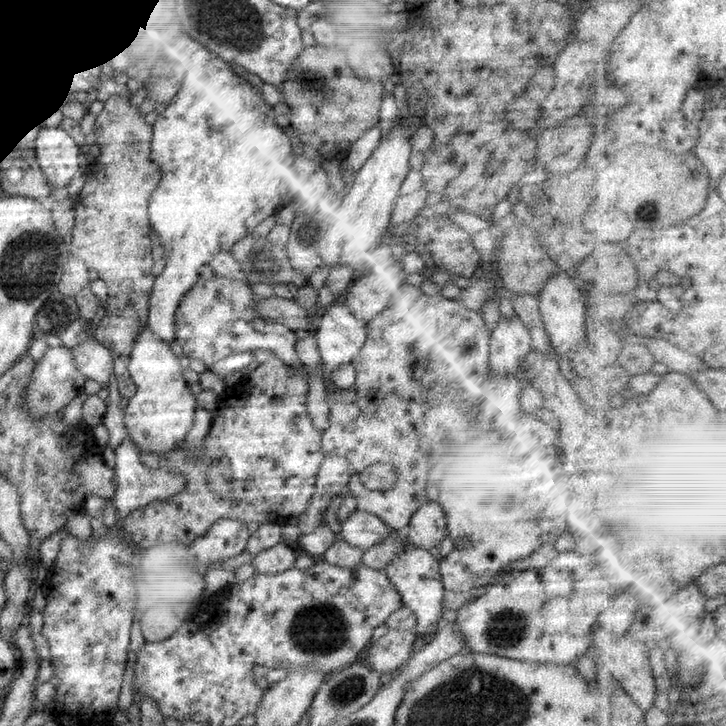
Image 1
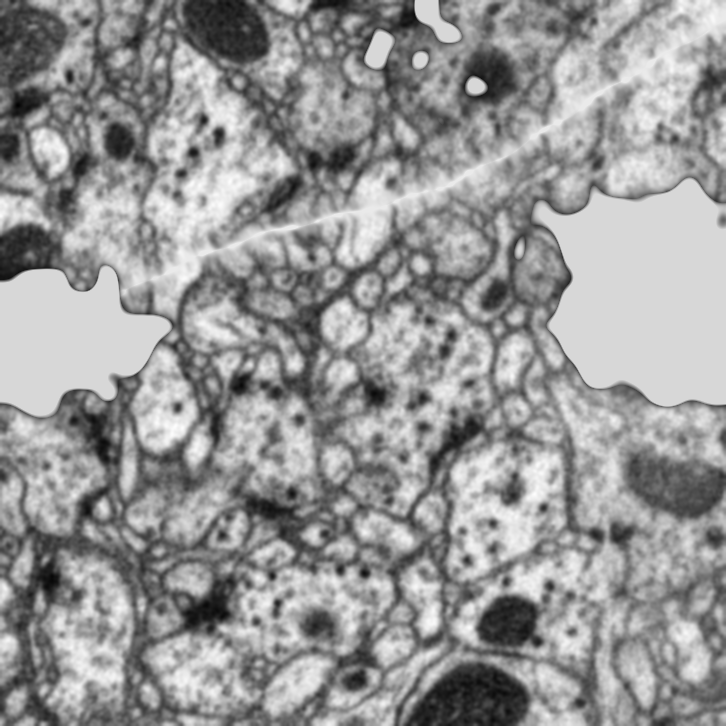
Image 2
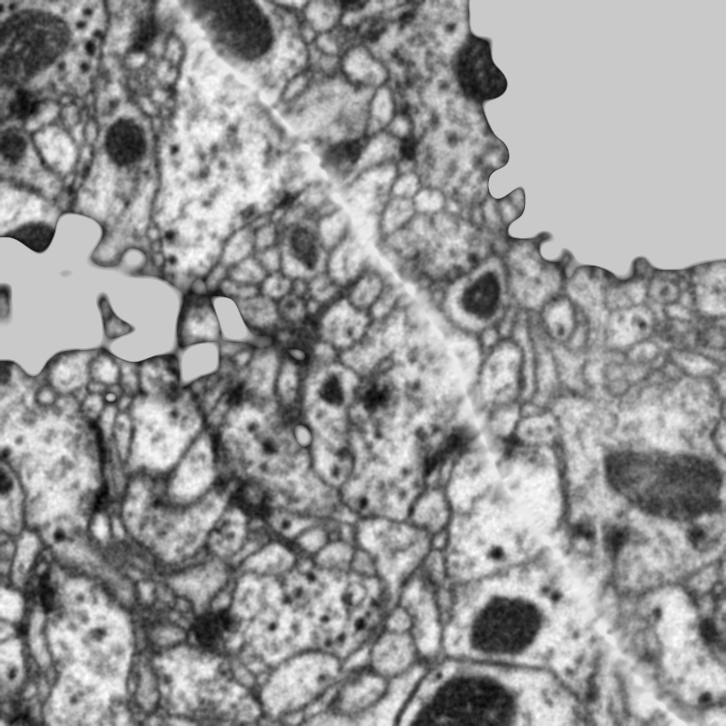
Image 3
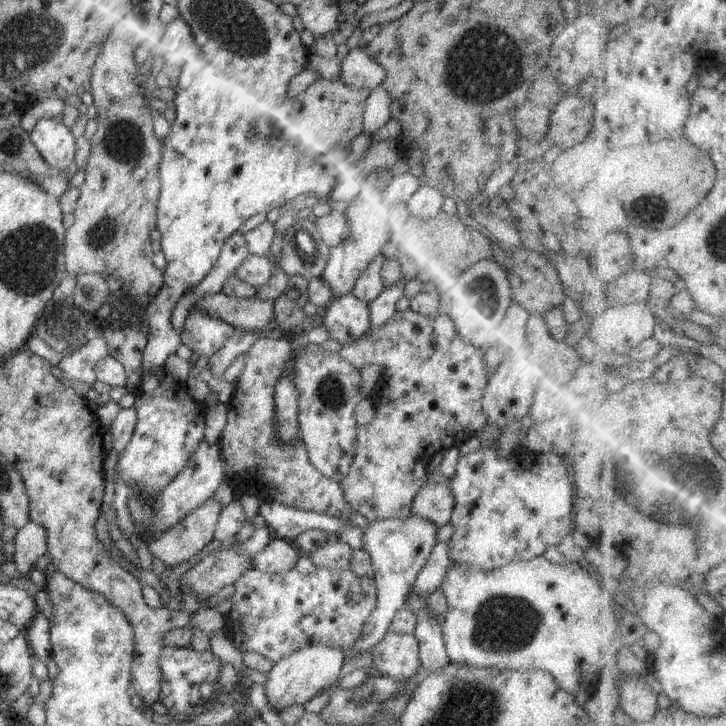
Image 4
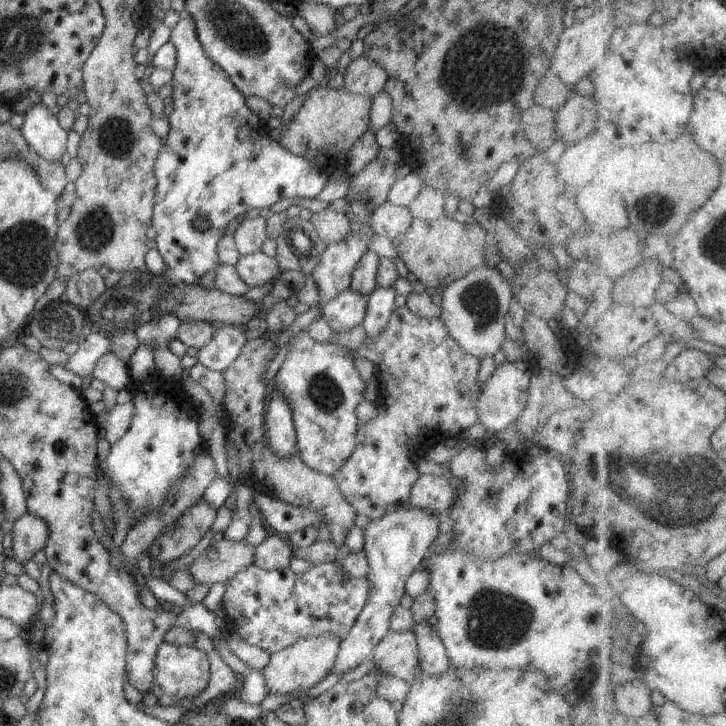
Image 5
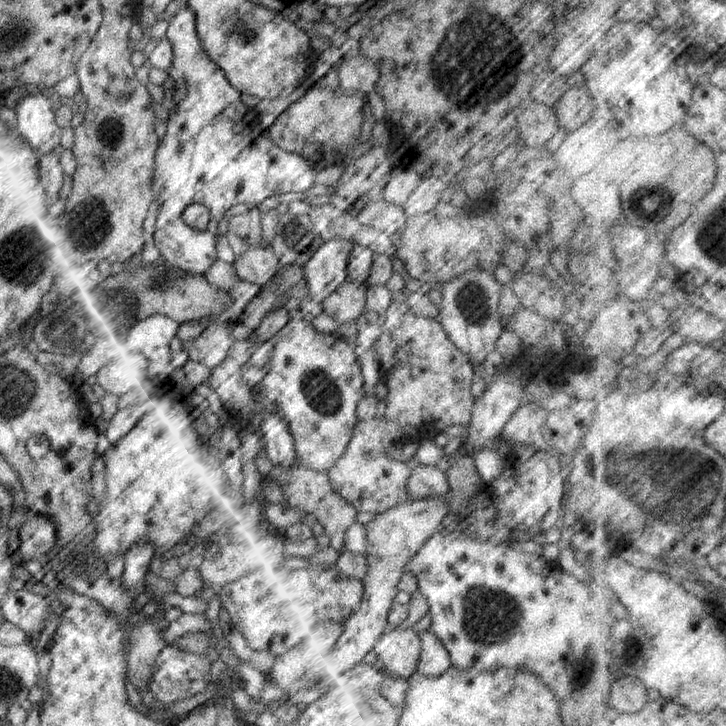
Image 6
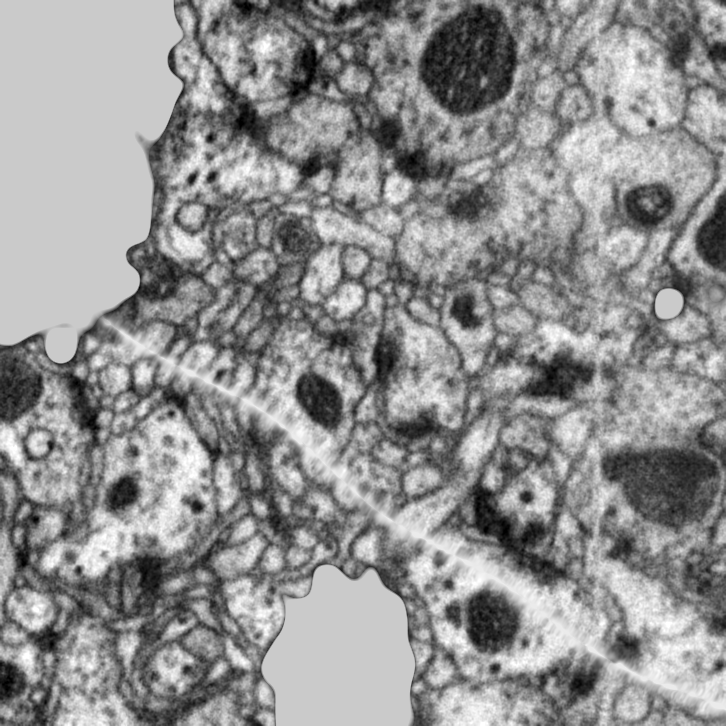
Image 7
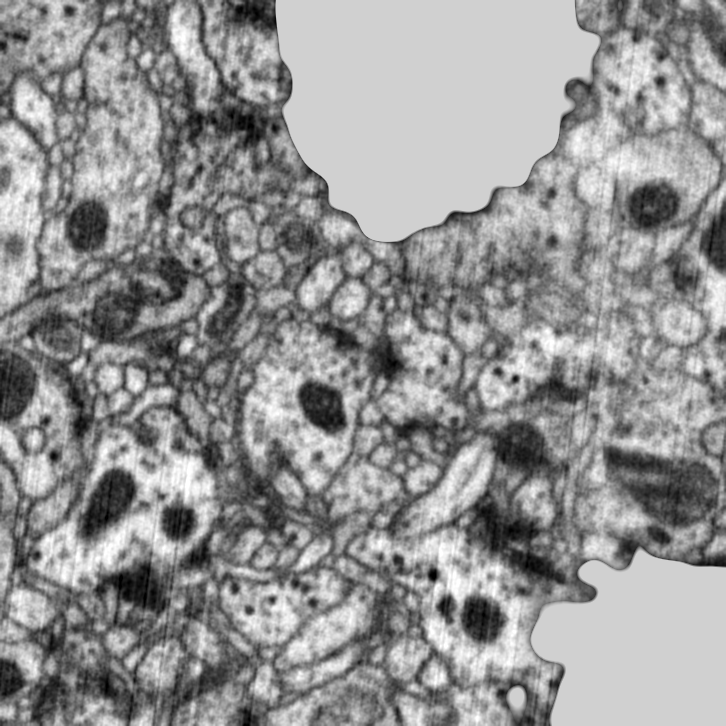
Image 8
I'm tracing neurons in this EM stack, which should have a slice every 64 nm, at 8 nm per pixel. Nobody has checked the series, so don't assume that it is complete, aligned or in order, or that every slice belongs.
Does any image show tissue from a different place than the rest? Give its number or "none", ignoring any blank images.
none

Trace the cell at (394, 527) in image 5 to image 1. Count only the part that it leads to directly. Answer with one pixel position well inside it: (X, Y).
(363, 531)

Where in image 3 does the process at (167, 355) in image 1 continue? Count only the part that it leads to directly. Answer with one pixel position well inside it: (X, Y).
(166, 414)

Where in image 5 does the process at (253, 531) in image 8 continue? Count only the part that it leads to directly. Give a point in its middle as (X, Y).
(223, 559)

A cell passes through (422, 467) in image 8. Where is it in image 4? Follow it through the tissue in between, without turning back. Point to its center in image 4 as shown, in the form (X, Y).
(435, 502)

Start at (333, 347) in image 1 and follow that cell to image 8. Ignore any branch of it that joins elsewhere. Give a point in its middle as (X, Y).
(353, 296)

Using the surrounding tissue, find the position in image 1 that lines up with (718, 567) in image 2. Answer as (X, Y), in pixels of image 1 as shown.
(710, 565)

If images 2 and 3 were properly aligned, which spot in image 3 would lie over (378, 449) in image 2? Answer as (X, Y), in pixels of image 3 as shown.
(376, 455)

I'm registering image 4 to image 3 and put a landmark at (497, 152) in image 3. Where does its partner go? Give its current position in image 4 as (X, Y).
(496, 153)

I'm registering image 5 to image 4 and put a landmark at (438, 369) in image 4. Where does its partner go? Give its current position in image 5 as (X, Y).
(434, 366)

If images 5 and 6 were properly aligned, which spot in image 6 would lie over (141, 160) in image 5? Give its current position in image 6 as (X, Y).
(138, 156)

